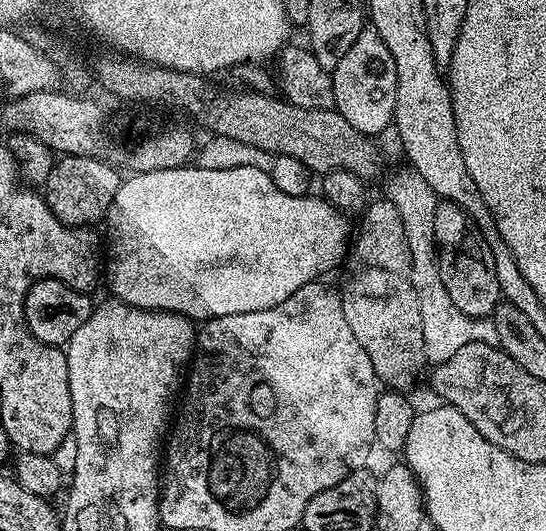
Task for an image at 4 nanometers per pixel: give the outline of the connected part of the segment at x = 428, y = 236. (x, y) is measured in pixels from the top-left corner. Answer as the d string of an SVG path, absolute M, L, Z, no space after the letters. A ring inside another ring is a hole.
M405 169L402 175L393 175L386 185L388 202L399 209L399 218L403 221L403 233L407 233L407 249L411 253L411 281L415 285L415 293L419 297L419 313L423 313L423 345L425 357L430 364L446 363L463 345L472 343L496 344L497 334L492 318L472 319L467 313L459 313L455 309L455 301L451 301L451 293L447 293L447 285L443 285L443 277L439 273L439 257L435 237L435 213L439 198L427 185L419 173Z

